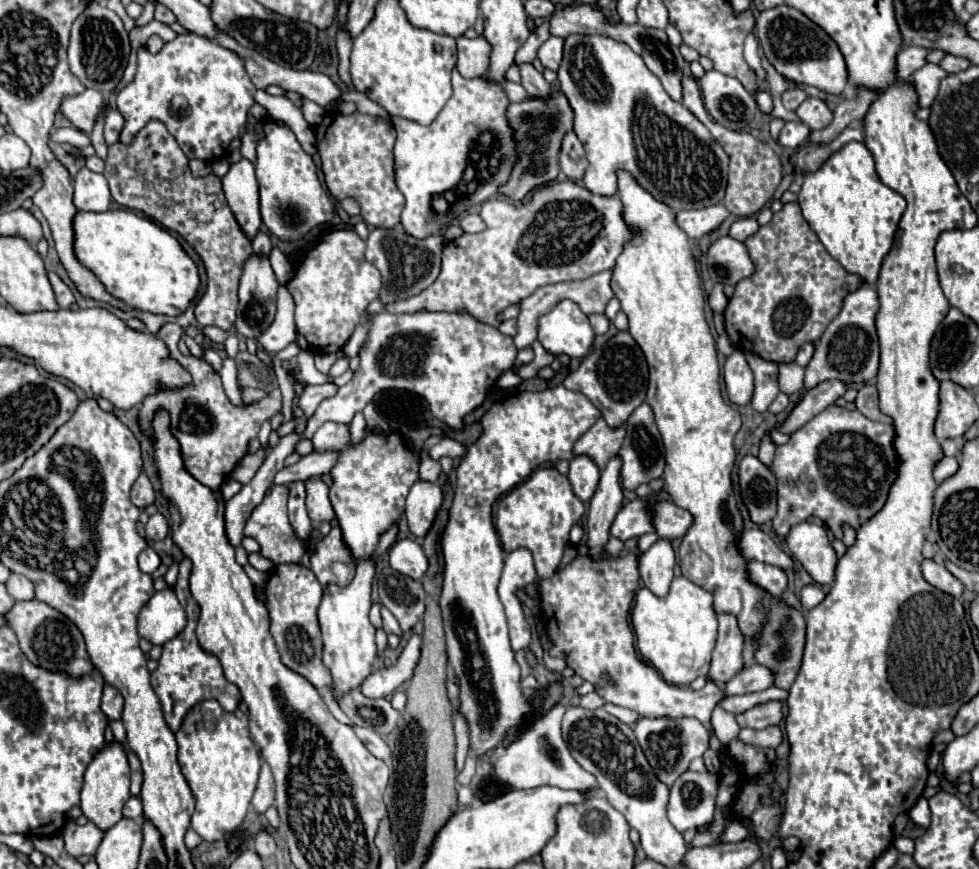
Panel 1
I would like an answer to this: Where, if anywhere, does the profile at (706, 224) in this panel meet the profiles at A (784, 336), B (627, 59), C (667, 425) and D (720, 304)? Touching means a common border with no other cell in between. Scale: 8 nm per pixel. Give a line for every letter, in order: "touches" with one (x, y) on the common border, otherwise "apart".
A: apart
B: touches (698, 208)
C: touches (681, 227)
D: apart

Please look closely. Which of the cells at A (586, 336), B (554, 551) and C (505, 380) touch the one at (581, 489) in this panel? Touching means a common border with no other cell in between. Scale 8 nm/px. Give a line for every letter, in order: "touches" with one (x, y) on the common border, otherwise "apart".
A: apart
B: touches (572, 489)
C: apart

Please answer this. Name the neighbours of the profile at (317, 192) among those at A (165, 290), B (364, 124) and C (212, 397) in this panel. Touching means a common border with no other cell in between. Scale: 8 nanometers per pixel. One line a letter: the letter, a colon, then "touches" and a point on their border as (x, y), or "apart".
A: apart
B: touches (329, 193)
C: apart

